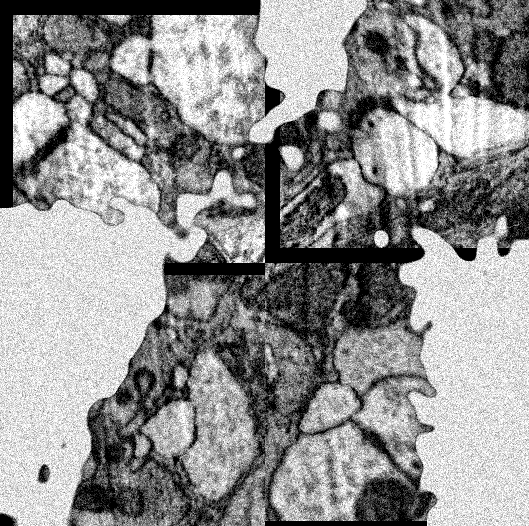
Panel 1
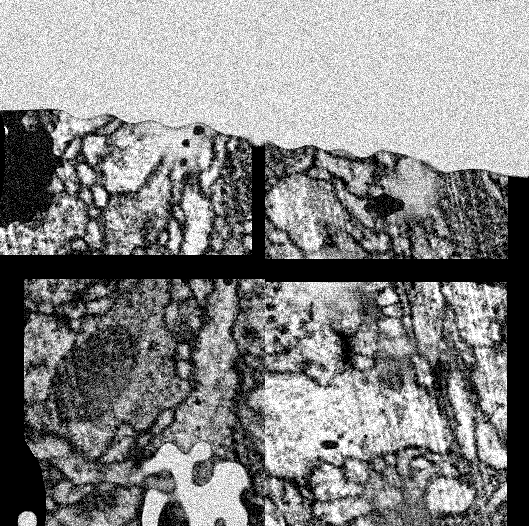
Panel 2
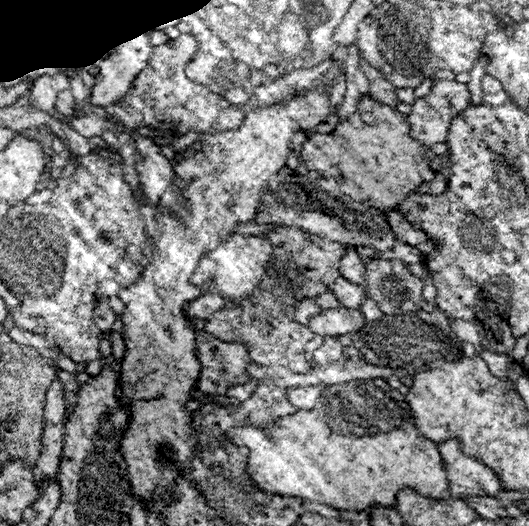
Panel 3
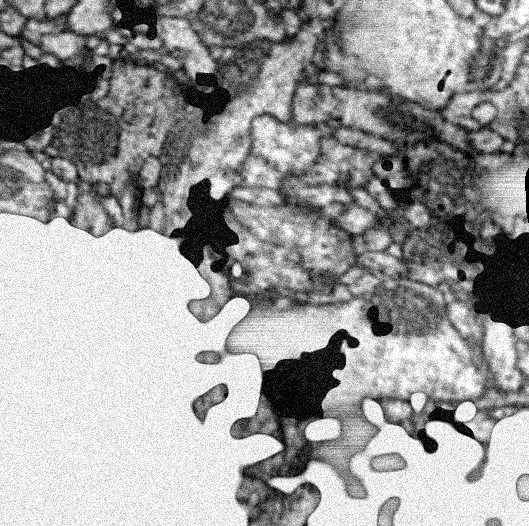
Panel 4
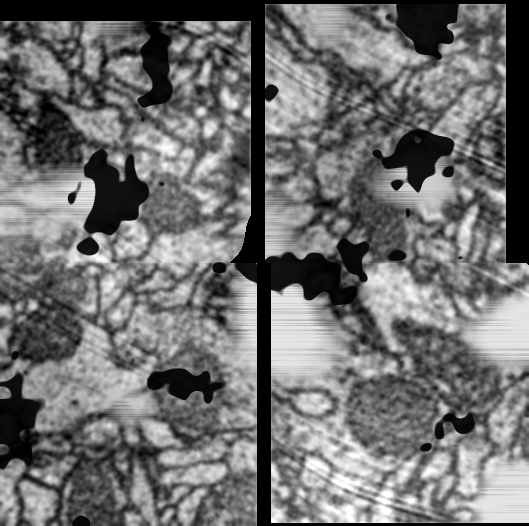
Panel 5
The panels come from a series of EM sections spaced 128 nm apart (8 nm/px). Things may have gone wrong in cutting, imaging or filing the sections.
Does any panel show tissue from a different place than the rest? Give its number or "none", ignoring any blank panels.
1

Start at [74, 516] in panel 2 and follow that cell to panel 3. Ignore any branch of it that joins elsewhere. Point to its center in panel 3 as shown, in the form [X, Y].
[96, 498]

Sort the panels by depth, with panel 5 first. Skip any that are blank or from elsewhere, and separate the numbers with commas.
5, 3, 4, 2

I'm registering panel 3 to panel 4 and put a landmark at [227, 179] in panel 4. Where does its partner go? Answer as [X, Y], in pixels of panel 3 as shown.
[203, 290]

